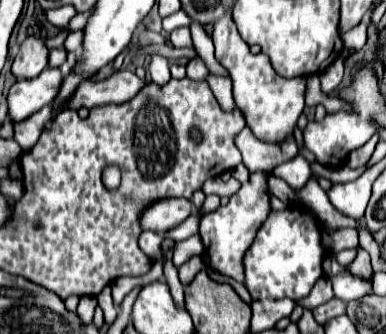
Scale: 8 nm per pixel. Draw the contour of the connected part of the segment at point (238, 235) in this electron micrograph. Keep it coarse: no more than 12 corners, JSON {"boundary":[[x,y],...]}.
{"boundary":[[253,173],[199,235],[211,269],[243,281],[243,251],[267,217],[267,173]]}

